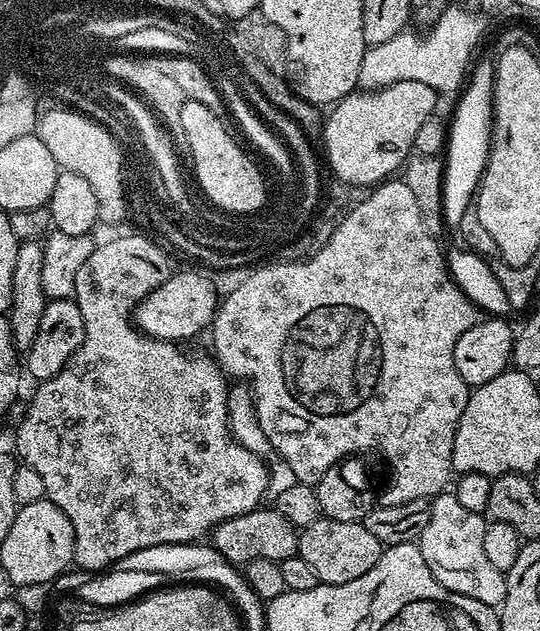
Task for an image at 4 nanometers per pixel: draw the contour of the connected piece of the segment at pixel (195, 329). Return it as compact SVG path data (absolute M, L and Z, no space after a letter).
M178 270L173 276L163 281L150 296L143 298L143 302L137 306L135 324L140 331L142 328L153 340L189 340L192 336L199 335L204 328L206 331L212 325L218 303L219 292L217 296L212 282L203 273Z

